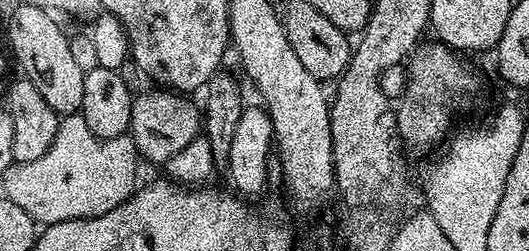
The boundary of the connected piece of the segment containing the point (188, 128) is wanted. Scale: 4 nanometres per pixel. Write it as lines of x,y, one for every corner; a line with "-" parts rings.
152,88
149,94
137,93
132,100
130,124
128,125
130,137
136,145
136,153
141,159
148,162
163,164
170,160
190,140
194,140
202,130
202,110
199,105
191,102
191,97
180,92
173,92
167,88

